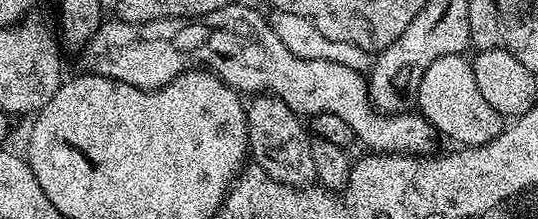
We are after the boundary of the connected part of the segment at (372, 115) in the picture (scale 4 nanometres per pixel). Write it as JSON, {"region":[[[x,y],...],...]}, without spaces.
{"region":[[[290,56],[290,85],[286,85],[288,107],[299,115],[315,117],[337,115],[352,127],[355,138],[376,153],[384,155],[431,156],[437,152],[440,134],[420,113],[385,114],[373,106],[369,80],[354,68],[332,60],[304,59]]]}

